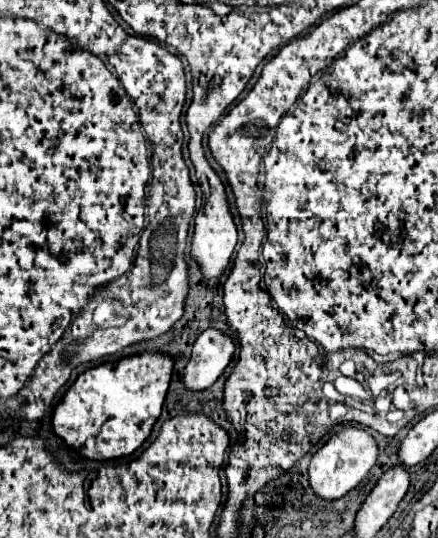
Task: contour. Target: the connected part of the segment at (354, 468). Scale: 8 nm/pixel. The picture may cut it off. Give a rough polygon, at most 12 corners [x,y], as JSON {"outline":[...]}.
{"outline":[[342,428],[312,454],[312,490],[342,498],[378,460],[378,442]]}

